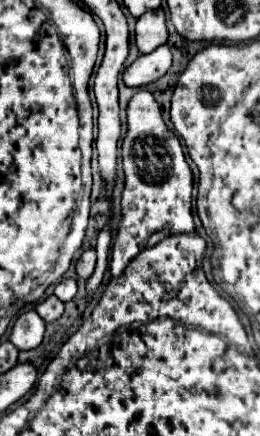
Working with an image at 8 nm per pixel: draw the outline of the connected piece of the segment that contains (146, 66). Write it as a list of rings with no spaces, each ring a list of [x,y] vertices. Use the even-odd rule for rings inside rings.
[[[163,44],[151,54],[141,54],[123,72],[123,82],[127,86],[145,86],[159,80],[169,68],[171,68],[171,50],[167,44]]]

